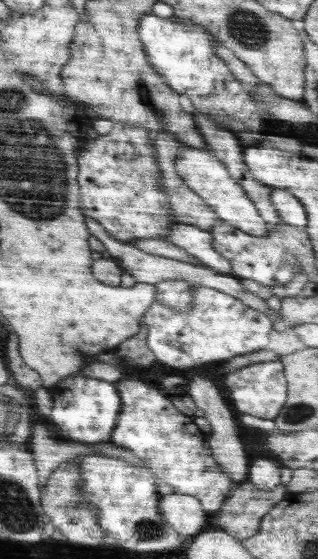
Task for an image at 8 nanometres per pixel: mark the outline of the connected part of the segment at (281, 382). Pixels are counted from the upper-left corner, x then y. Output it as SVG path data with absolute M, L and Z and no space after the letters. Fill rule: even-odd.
M279 359L255 363L229 373L226 375L225 383L229 387L231 401L240 413L248 413L262 419L274 419L288 398L288 383Z

